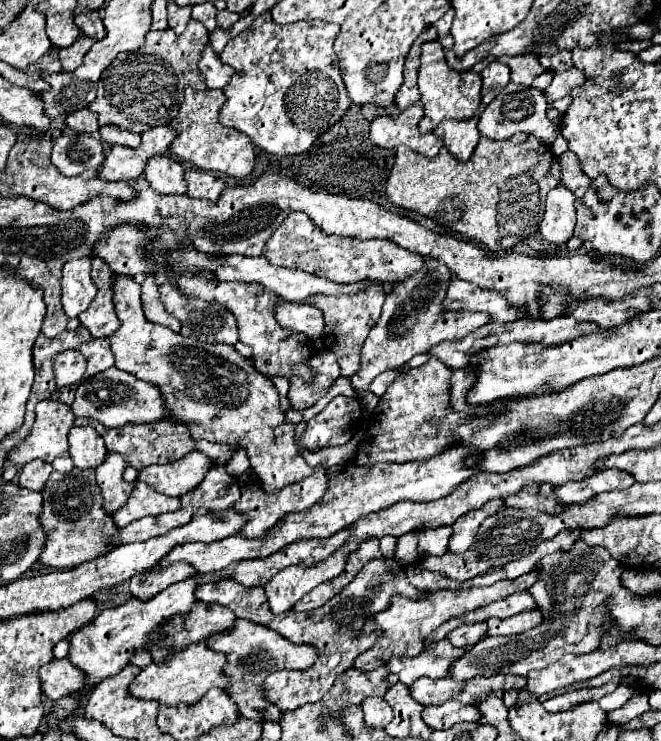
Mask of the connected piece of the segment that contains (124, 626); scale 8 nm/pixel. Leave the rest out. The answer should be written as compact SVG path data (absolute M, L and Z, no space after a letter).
M195 574L187 580L171 584L147 602L131 598L131 600L127 600L125 604L121 604L117 608L103 610L87 626L77 630L71 638L69 660L75 666L83 668L83 672L87 674L87 686L95 686L103 678L109 678L109 676L117 674L117 670L123 670L123 666L129 664L129 658L137 650L147 650L149 652L151 644L147 644L147 640L149 640L153 628L161 626L163 622L173 620L175 616L185 620L191 614L191 608L197 604L195 590L201 584L199 580L201 580L201 576Z

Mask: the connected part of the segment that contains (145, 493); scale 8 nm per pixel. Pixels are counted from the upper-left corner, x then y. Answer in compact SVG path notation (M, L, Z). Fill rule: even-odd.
M137 482L127 504L115 512L113 520L119 528L125 528L131 522L141 520L145 516L159 516L163 512L175 512L175 510L179 510L179 506L181 506L179 498L163 496L153 486Z

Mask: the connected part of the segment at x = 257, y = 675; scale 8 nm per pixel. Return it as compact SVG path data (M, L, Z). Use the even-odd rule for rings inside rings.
M237 620L235 630L231 630L229 634L221 634L219 638L211 638L207 646L227 656L227 676L231 678L231 692L225 692L235 698L235 704L239 706L243 718L251 718L257 722L279 722L283 716L283 712L267 702L263 694L265 678L277 670L307 670L319 658L317 650L311 644L293 644L267 626L249 620Z

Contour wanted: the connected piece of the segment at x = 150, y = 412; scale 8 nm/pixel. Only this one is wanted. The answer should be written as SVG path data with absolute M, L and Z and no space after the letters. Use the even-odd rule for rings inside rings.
M115 366L83 380L77 388L75 402L71 406L75 416L87 416L101 422L105 428L121 428L125 424L155 424L161 420L177 422L171 410L167 408L161 390L149 382L137 380L133 374L127 374Z

